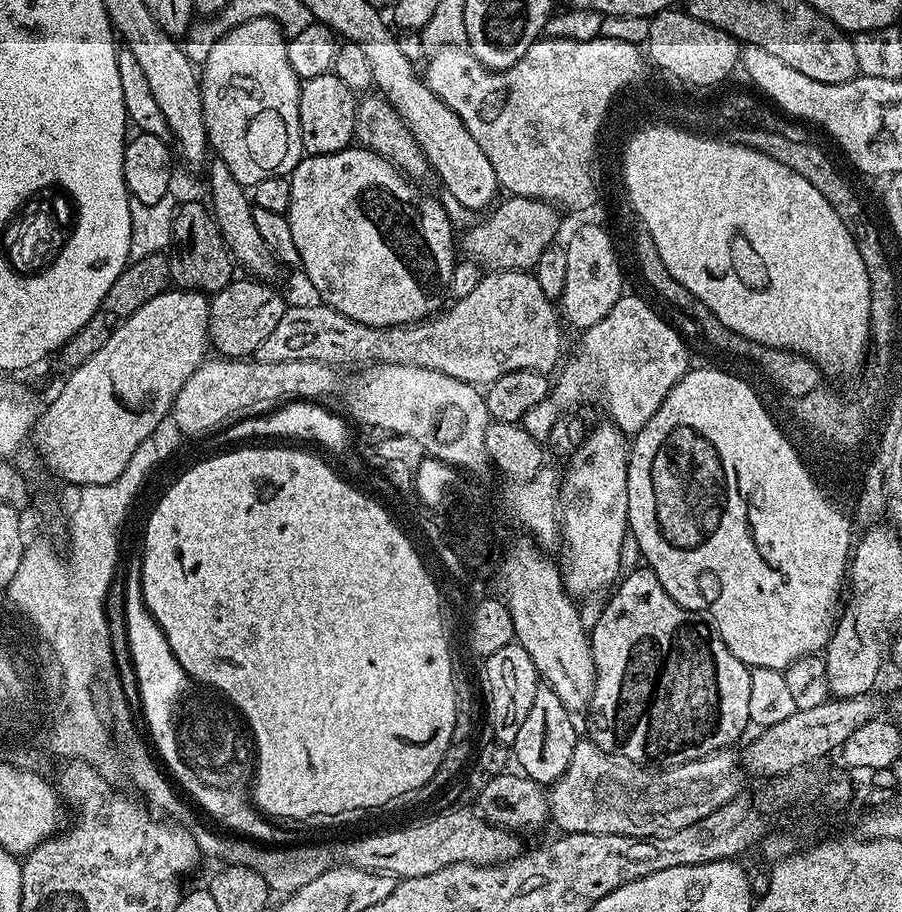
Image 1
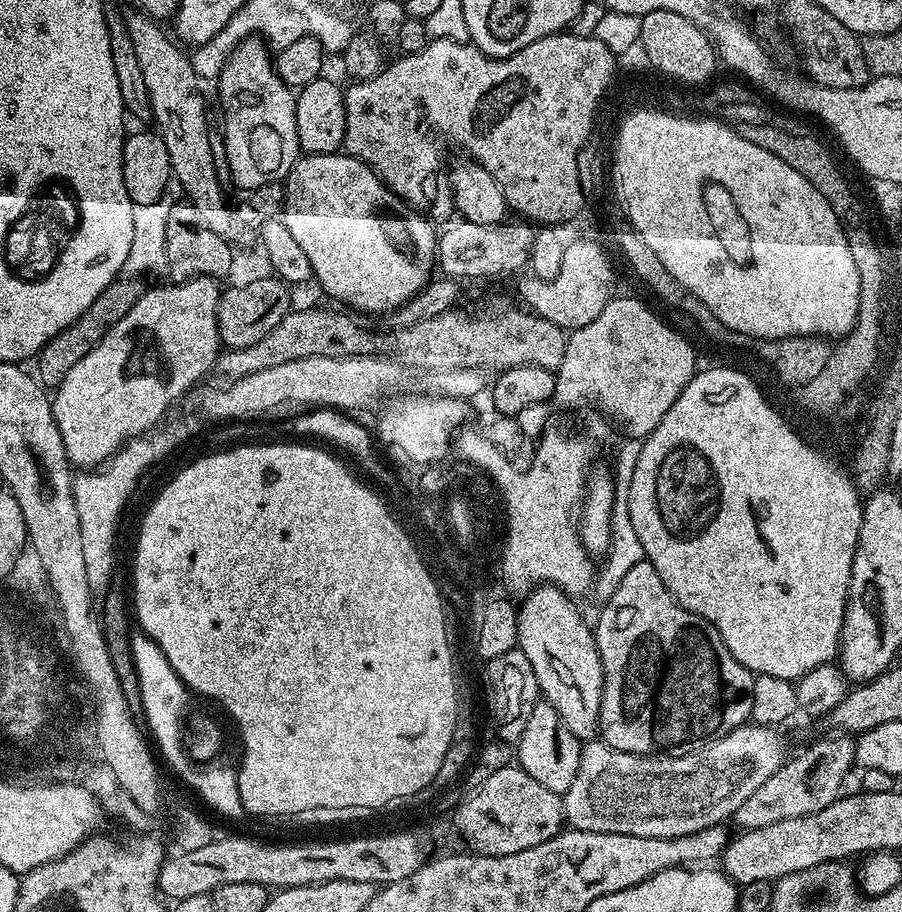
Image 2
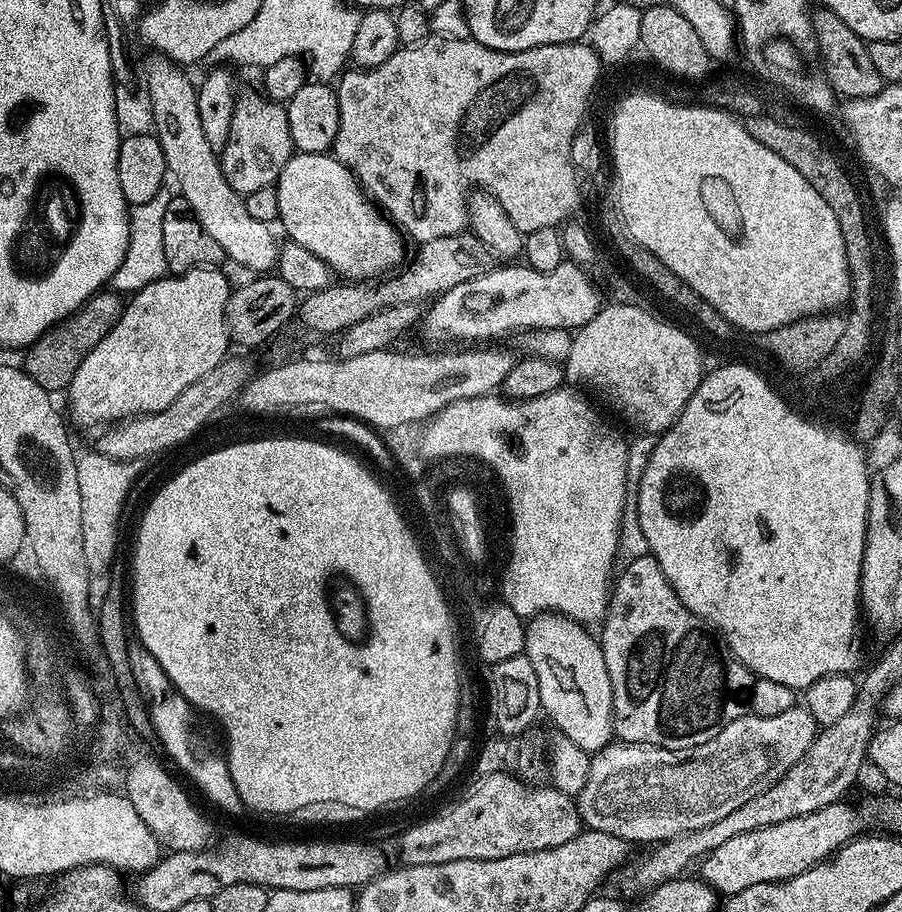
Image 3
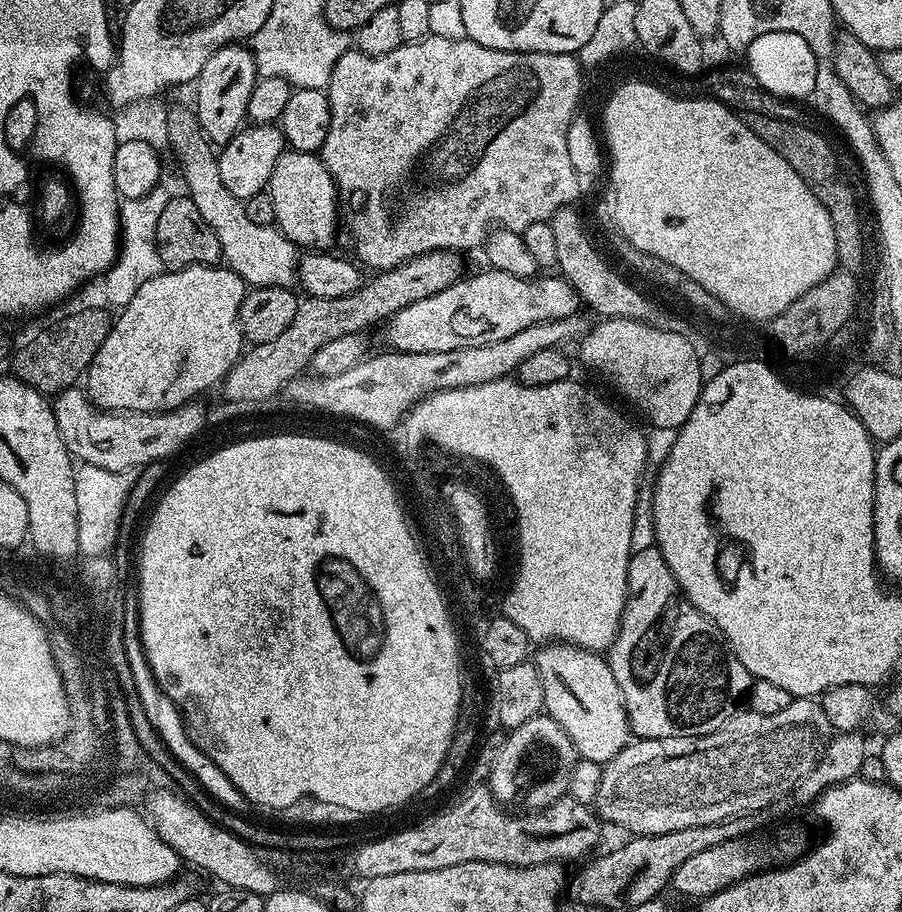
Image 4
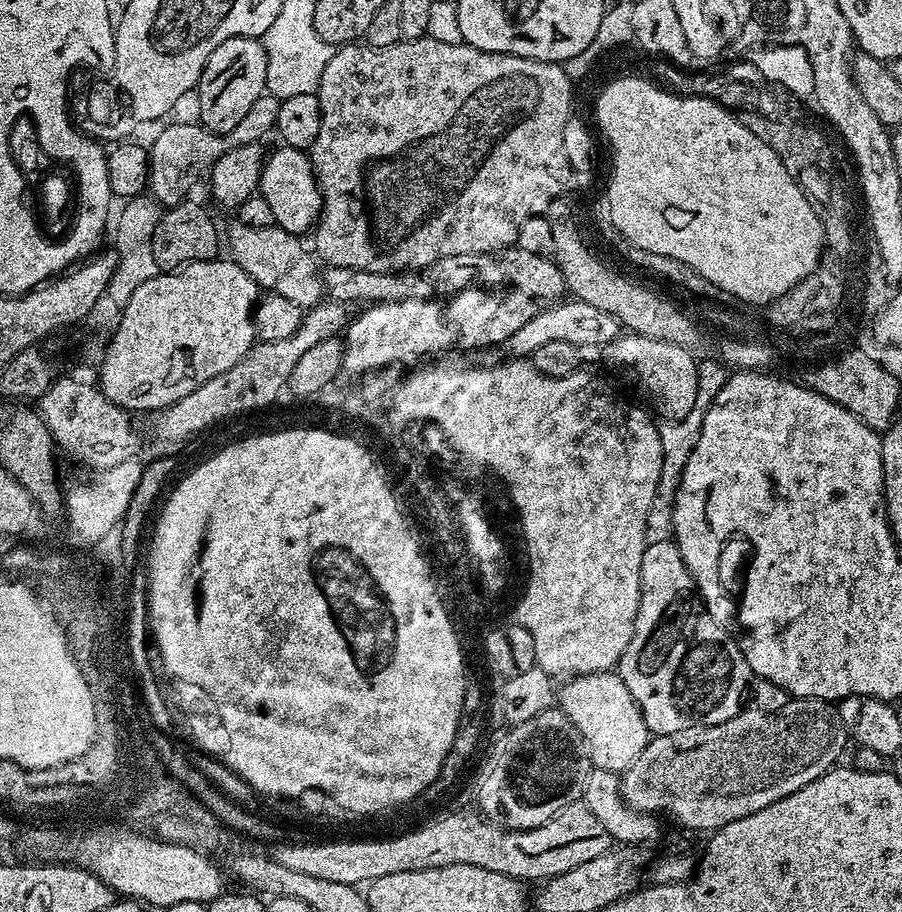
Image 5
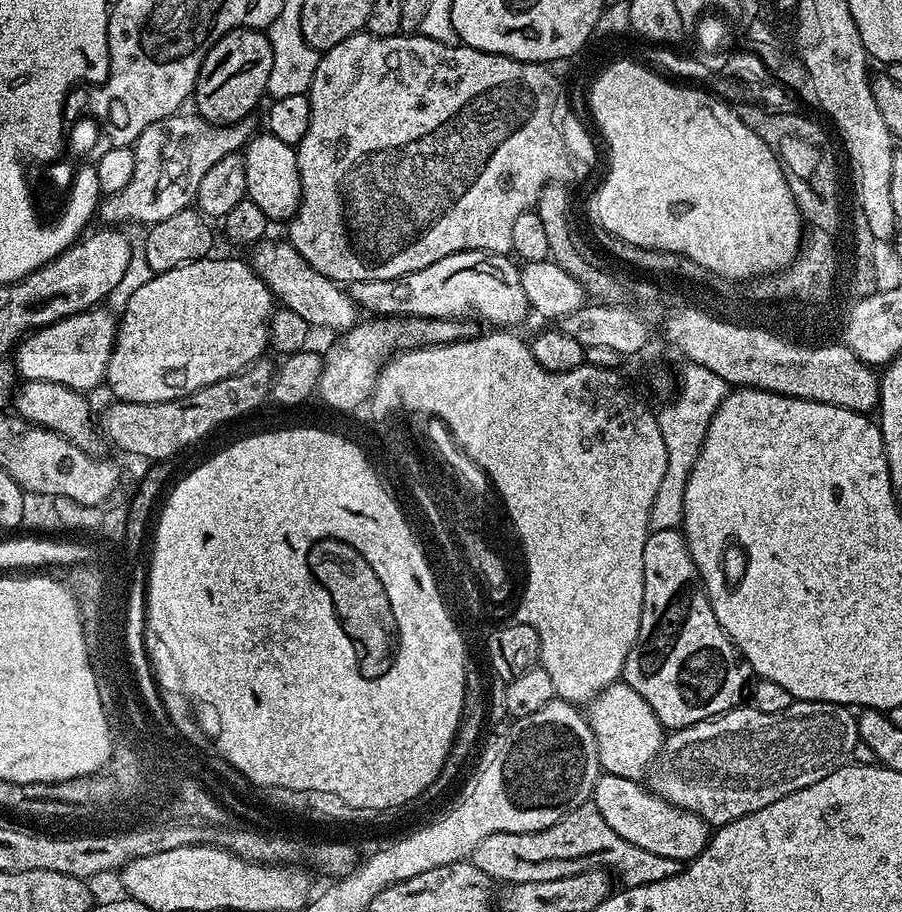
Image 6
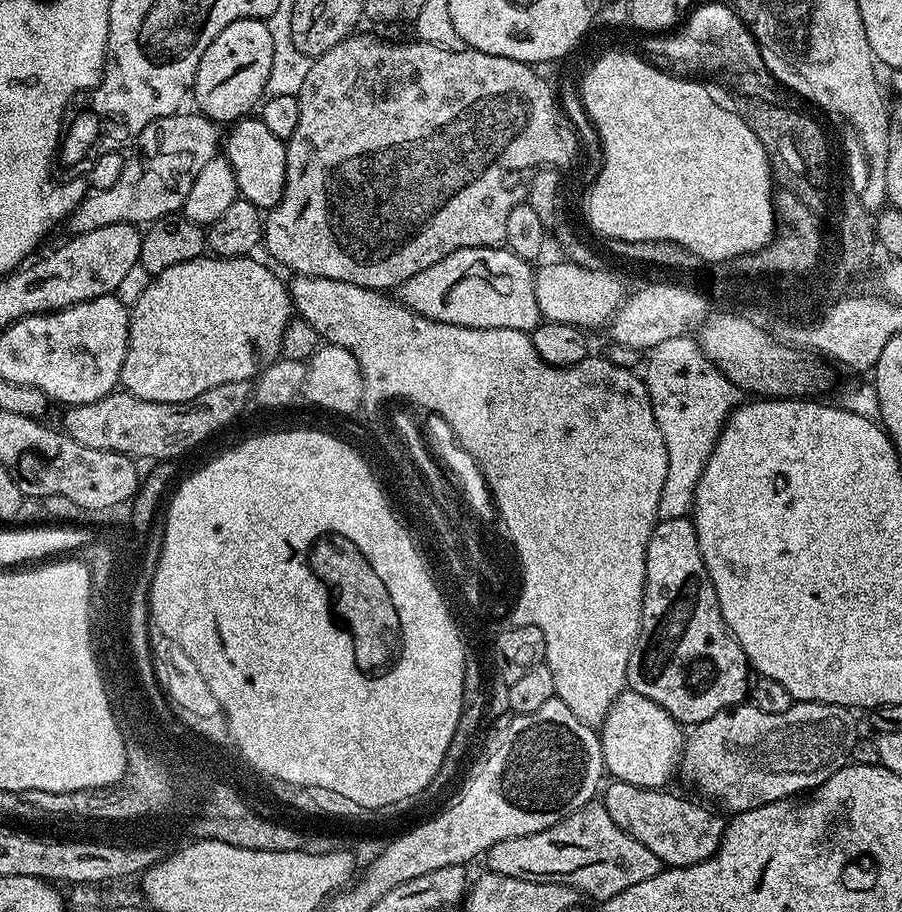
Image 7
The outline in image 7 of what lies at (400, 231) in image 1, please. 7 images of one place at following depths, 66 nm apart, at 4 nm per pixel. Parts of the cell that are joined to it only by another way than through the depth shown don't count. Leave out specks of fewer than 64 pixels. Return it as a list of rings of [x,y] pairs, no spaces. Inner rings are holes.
[[[259,118],[237,120],[226,136],[226,155],[238,182],[238,193],[255,208],[270,210],[284,197],[286,182],[285,141],[279,140]]]

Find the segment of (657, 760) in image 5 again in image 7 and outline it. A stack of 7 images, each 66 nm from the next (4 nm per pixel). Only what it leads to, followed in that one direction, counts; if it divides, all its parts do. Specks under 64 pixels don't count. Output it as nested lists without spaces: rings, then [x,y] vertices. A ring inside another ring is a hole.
[[[813,700],[794,702],[786,714],[762,714],[762,710],[750,702],[738,704],[714,714],[714,718],[695,725],[687,733],[678,772],[705,796],[705,801],[720,800],[719,807],[729,808],[732,814],[773,804],[776,800],[796,798],[826,783],[839,768],[849,763],[852,747],[858,738],[856,720],[852,716],[855,715],[842,706],[816,704]]]

